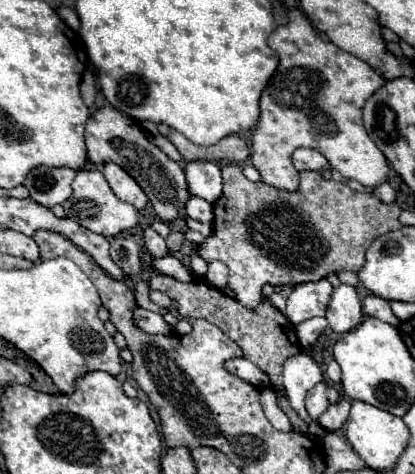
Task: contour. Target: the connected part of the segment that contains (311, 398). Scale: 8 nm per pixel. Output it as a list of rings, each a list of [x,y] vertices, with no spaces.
[[[318,382],[314,388],[308,390],[308,394],[306,394],[306,410],[314,420],[328,408],[328,404],[330,402],[326,398],[326,382]]]

